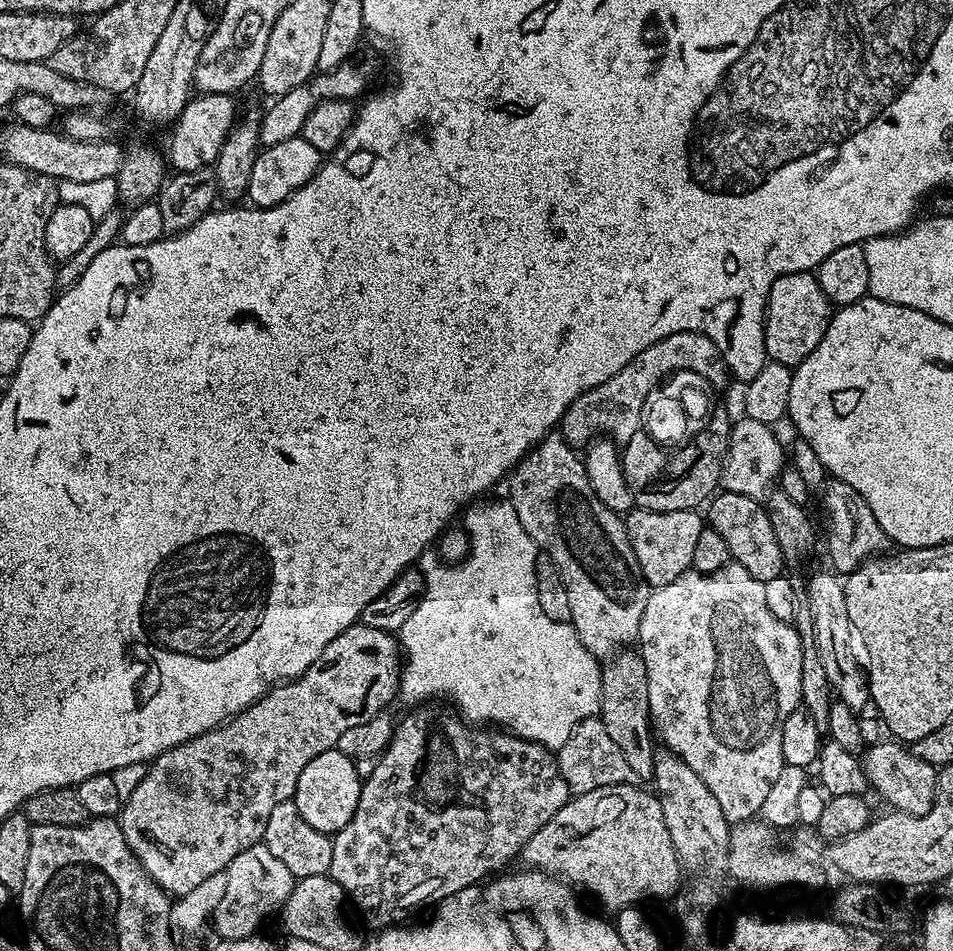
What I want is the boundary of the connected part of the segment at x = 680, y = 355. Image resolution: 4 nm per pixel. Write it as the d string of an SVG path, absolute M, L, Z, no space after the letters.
M679 332L670 334L670 338L662 338L654 342L654 346L646 346L642 354L630 361L618 374L606 378L602 386L594 386L583 392L566 410L558 425L560 436L572 446L587 446L597 438L607 438L617 445L630 442L641 431L640 415L643 403L665 378L678 371L693 371L700 375L713 389L720 388L726 380L724 359L720 356L718 346L710 342L700 332Z

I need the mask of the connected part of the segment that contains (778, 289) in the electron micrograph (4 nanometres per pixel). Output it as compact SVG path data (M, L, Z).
M795 272L779 276L770 286L768 305L764 307L764 345L766 357L771 363L784 364L787 368L796 365L822 342L822 334L826 334L826 326L832 320L834 306L822 294L822 286L818 286L812 272Z

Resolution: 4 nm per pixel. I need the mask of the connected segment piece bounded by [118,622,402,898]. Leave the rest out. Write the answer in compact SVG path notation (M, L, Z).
M359 622L351 624L349 628L342 630L342 634L338 634L338 638L334 638L334 642L330 642L330 646L326 646L326 650L322 650L322 654L318 654L318 658L314 658L312 665L301 676L296 677L295 680L277 684L262 699L255 700L245 712L240 712L220 727L210 730L206 734L198 734L198 738L190 738L179 744L177 748L171 748L163 752L161 756L157 756L147 765L142 782L138 782L134 794L130 794L128 800L123 801L118 817L122 834L126 838L130 850L140 860L140 865L144 867L146 874L150 874L152 881L164 889L169 897L179 898L190 894L190 890L194 890L194 886L198 886L199 883L206 882L206 878L223 872L230 862L234 862L234 858L238 858L238 854L242 854L242 850L261 843L266 834L266 818L270 818L274 806L295 797L298 777L301 776L306 762L311 762L313 758L318 758L318 754L336 747L338 738L342 738L342 734L346 730L368 721L369 718L374 718L374 714L385 711L389 707L388 703L392 699L394 701L397 699L400 691L401 671L402 649L393 633Z

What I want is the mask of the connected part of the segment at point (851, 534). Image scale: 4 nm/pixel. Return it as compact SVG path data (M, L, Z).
M835 478L829 479L819 493L820 504L824 507L824 532L828 535L828 560L837 573L847 574L863 564L865 560L887 553L890 548L888 536L878 526L878 518L874 518L874 510L846 482Z

